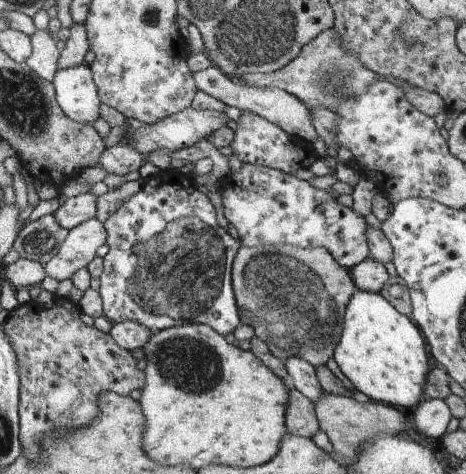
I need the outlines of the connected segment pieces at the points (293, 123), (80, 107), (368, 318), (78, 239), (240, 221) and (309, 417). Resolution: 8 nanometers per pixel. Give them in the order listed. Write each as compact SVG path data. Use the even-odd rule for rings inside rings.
M214 64L206 70L194 72L192 76L194 76L194 82L196 82L198 90L203 90L206 94L220 100L220 102L265 117L269 121L273 121L274 124L280 125L286 134L302 139L306 143L312 144L318 140L319 134L314 128L312 112L293 94L280 90L280 88L256 88L256 86L248 86L244 82L235 84L232 82L231 76L225 75Z
M87 64L58 69L53 84L58 104L74 122L93 124L99 117L102 102Z
M357 289L357 291L354 292L354 296L350 298L350 302L348 302L348 306L346 306L344 328L342 331L342 336L340 337L340 342L338 342L338 344L332 350L332 353L334 354L334 360L336 361L336 364L338 364L342 374L344 374L344 376L346 376L346 378L348 378L348 380L354 384L356 391L363 392L370 399L372 398L372 400L376 400L387 405L400 406L400 408L408 408L411 412L425 398L424 385L426 384L426 379L429 373L429 366L424 338L422 338L420 330L418 330L417 325L411 320L411 318L404 316L404 314L400 314L400 312L398 312L396 308L394 308L394 306L392 306L392 304L390 304L390 302L388 302L388 300L386 300L380 293L364 292L360 289Z
M97 218L86 220L69 232L60 252L44 264L46 277L51 276L59 282L71 279L81 268L87 268L93 262L96 250L106 242L106 228Z
M243 163L239 171L231 172L220 180L220 184L225 217L244 246L322 247L348 270L370 256L366 219L339 203L332 191L317 189L310 182L280 169L249 163ZM233 180L252 182L246 188L240 188L233 184Z
M289 385L286 430L299 437L313 438L320 431L314 403L296 387Z

